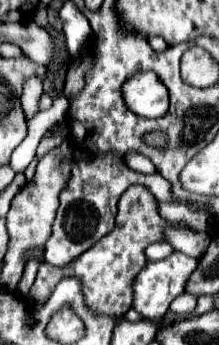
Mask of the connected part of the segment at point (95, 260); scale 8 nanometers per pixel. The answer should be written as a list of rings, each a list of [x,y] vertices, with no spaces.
[[[141,184],[127,188],[119,198],[119,212],[113,232],[109,232],[107,236],[103,236],[103,240],[99,240],[87,252],[83,252],[83,256],[75,264],[71,264],[71,268],[57,268],[43,262],[29,290],[29,302],[37,306],[45,304],[63,276],[79,276],[83,280],[83,292],[87,296],[87,304],[95,312],[107,316],[117,316],[117,314],[123,316],[133,304],[133,280],[147,264],[145,248],[155,242],[165,242],[165,230],[173,226],[187,228],[185,222],[169,222],[159,216],[159,204],[155,196],[149,192],[149,188]]]

